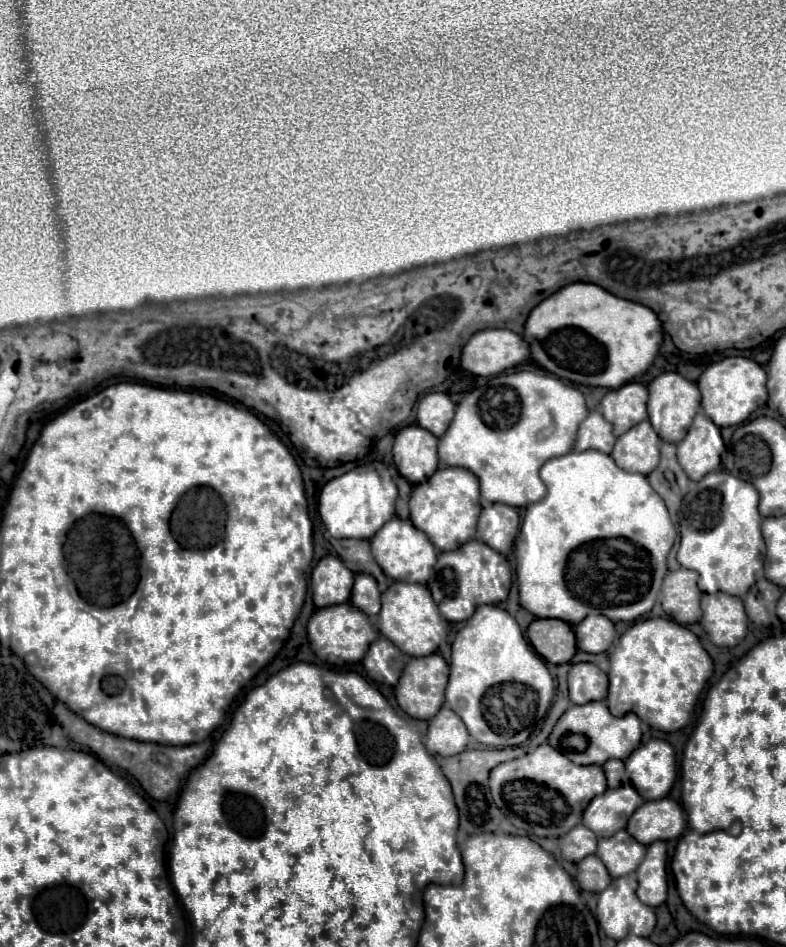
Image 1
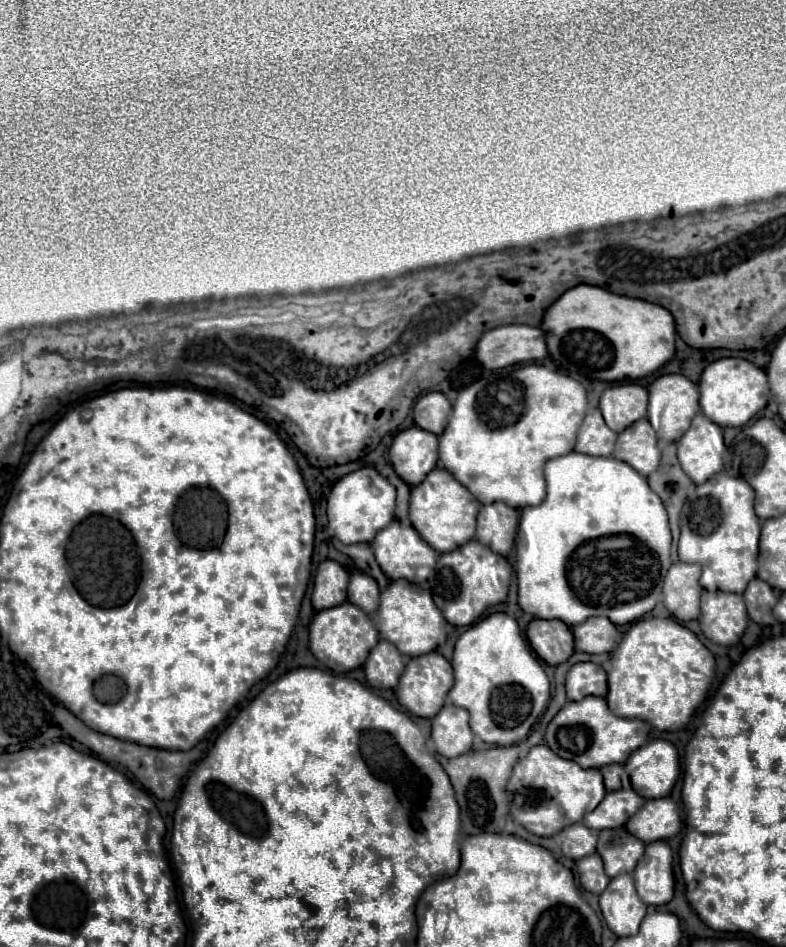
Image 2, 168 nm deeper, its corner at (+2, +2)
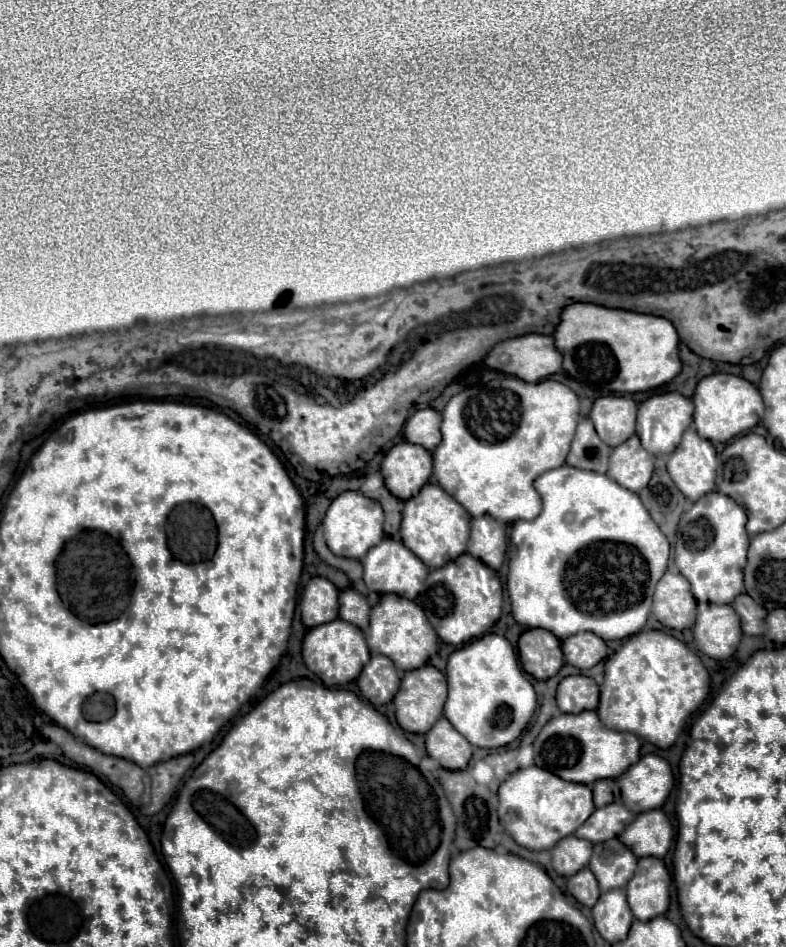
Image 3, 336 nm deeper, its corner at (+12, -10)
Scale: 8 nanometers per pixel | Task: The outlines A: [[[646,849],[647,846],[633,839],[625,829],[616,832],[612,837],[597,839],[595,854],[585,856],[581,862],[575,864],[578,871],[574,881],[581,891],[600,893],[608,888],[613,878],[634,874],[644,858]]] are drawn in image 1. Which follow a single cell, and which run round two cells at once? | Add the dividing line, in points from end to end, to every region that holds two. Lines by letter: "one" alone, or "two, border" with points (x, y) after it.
A: two, border (594, 855), (599, 857), (607, 873), (612, 878)

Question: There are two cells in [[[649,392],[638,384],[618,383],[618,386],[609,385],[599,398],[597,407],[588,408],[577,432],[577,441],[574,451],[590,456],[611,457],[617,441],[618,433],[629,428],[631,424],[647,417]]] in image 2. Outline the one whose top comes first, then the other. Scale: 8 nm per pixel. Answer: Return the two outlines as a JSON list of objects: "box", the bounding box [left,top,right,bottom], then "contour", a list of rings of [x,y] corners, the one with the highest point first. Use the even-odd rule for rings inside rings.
[{"box":[599,384,649,433],"contour":[[[638,384],[609,385],[599,398],[599,410],[610,429],[621,433],[631,424],[647,417],[649,392]]]},{"box":[574,407,618,457],"contour":[[[599,407],[588,408],[577,432],[574,451],[590,456],[611,457],[618,433],[606,425]]]}]

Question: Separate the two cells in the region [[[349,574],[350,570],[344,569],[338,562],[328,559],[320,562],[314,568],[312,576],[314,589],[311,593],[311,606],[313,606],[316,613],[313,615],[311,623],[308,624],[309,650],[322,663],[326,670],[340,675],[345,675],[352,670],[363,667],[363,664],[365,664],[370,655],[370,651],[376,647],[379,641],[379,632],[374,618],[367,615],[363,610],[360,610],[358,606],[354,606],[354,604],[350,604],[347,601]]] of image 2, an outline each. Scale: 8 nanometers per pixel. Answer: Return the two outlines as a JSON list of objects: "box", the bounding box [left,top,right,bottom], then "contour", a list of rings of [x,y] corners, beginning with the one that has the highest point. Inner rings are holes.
[{"box":[311,559,350,611],"contour":[[[328,559],[314,568],[311,606],[315,611],[338,606],[347,601],[350,570]]]},{"box":[309,601,379,675],"contour":[[[346,601],[338,606],[320,610],[313,615],[309,629],[309,650],[326,670],[345,675],[363,667],[370,651],[379,641],[379,632],[372,616]]]}]

